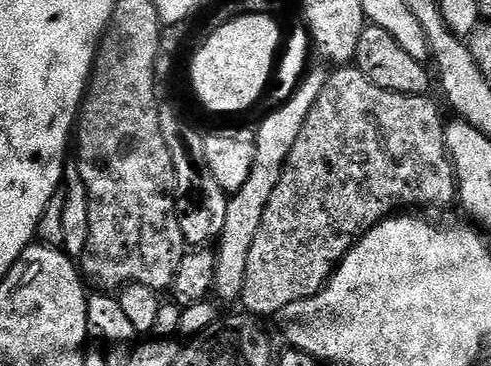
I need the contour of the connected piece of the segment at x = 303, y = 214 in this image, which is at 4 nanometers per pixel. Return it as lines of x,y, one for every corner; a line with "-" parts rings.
337,66
329,72
327,86
323,86
323,94
319,94
315,106
311,106
311,114
307,114
307,122
303,122
303,130
291,146
291,154
281,171
279,186
275,186
275,194
271,194
271,202
267,202
267,210
263,210
263,222
259,222
259,234
255,234
255,242
251,246
251,255
247,258
247,278
243,282
243,290
239,301
240,307
246,313
257,318
276,317
291,302
299,302
311,298
315,293
325,287
334,267
341,263
342,258
349,253
355,241
364,236
381,220
400,213
402,210
413,210
416,204
449,204
458,199
457,178
453,164
447,154
445,145
446,121
441,120
441,112
432,100
432,95
412,96
399,94
391,90
383,90
375,86
355,66

